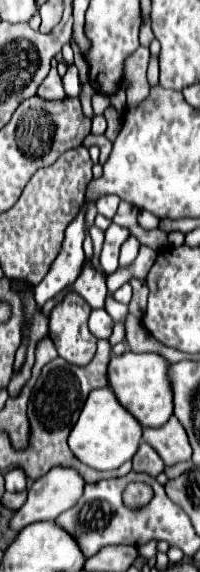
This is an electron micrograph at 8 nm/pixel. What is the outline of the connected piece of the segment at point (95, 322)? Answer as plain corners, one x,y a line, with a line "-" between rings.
93,310
89,318
89,330
95,338
109,338
113,330
113,320
105,310

